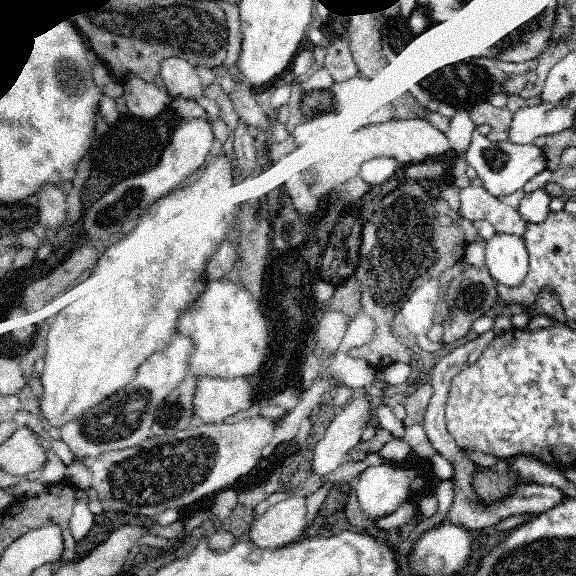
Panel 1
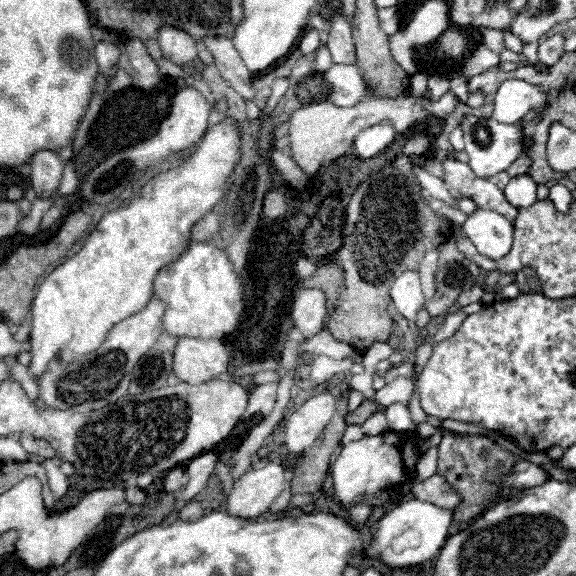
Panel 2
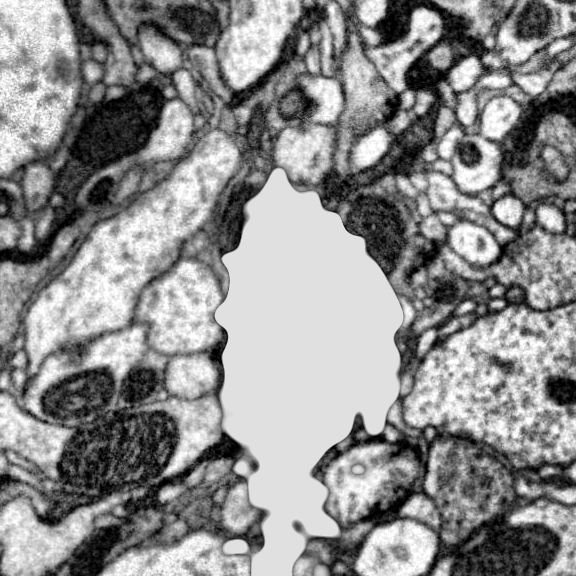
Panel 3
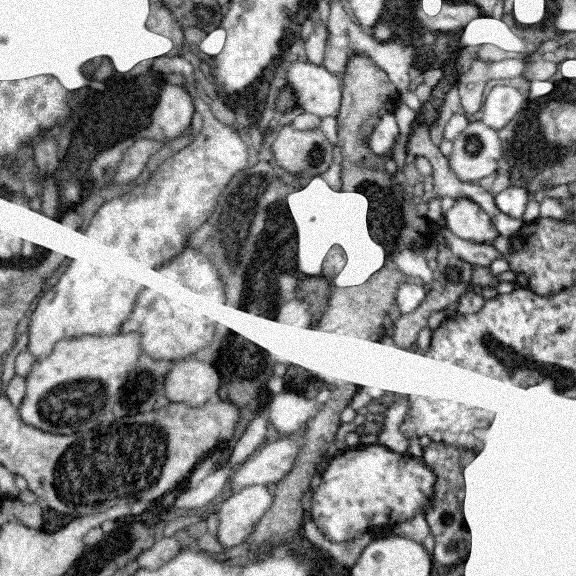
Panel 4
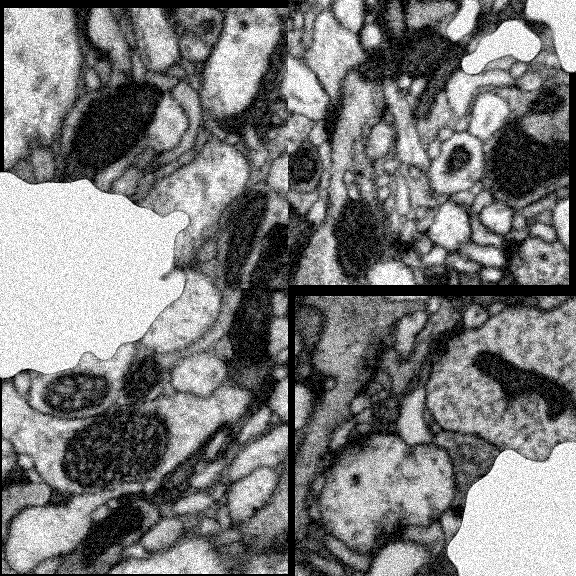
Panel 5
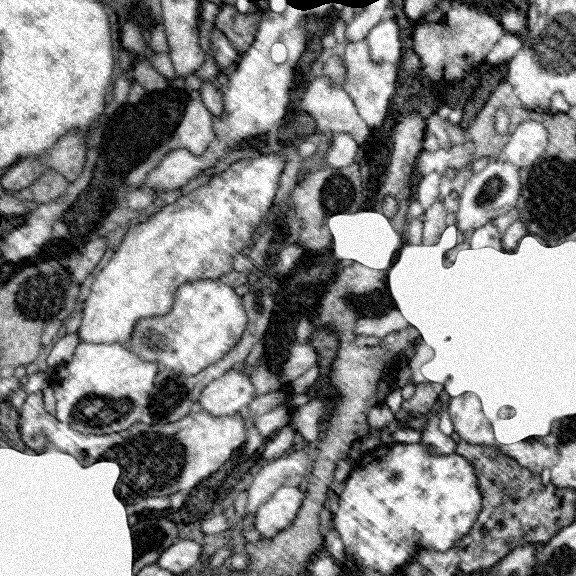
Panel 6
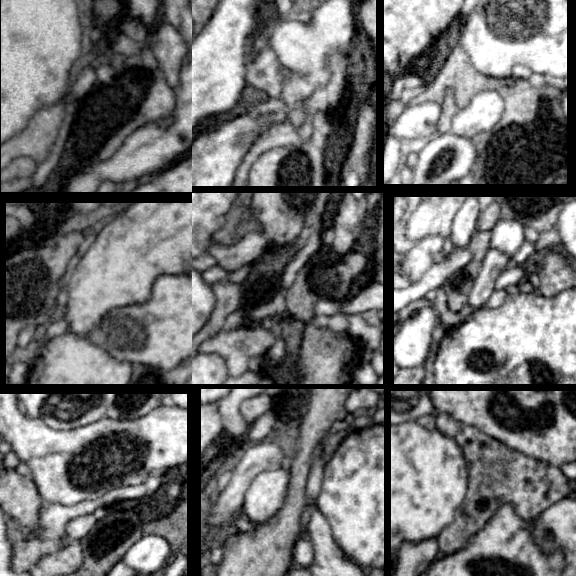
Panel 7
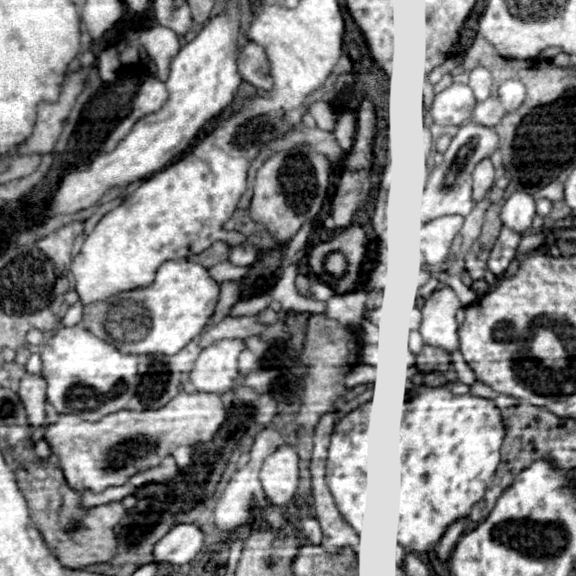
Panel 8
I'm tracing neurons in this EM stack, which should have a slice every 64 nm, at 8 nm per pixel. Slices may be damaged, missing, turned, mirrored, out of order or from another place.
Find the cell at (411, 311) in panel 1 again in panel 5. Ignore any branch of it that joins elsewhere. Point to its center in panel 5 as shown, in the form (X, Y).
(407, 329)

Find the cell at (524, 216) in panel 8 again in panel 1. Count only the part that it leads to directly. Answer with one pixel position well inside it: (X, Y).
(535, 207)

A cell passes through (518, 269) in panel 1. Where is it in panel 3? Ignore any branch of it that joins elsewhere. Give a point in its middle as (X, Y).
(474, 243)

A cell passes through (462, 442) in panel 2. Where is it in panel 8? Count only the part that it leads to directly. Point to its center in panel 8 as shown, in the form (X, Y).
(528, 438)

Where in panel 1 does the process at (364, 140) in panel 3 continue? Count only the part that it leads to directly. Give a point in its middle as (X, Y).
(374, 172)

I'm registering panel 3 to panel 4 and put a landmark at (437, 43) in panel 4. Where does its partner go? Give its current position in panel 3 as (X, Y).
(434, 52)

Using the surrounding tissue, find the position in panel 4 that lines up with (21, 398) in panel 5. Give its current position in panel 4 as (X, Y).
(17, 409)

